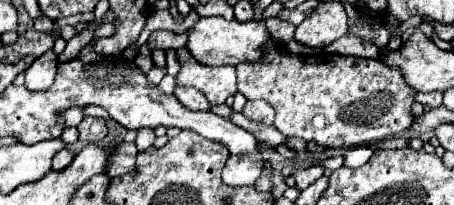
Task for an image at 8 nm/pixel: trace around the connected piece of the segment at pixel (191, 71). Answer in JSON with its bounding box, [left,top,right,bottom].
[176,54,236,104]

